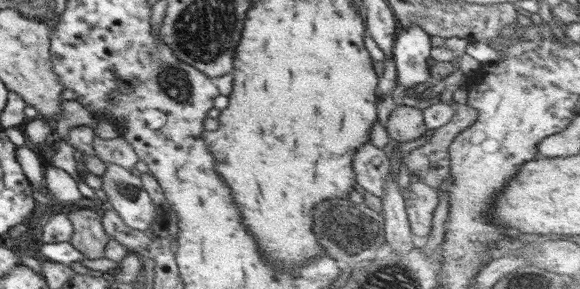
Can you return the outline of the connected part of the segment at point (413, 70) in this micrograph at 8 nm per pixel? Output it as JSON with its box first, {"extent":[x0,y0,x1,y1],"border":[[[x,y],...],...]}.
{"extent":[393,24,432,91],"border":[[[418,24],[411,26],[398,25],[396,39],[393,45],[393,60],[397,65],[397,83],[405,91],[412,91],[415,85],[431,81],[428,63],[426,59],[430,57],[432,51],[431,37]]]}

